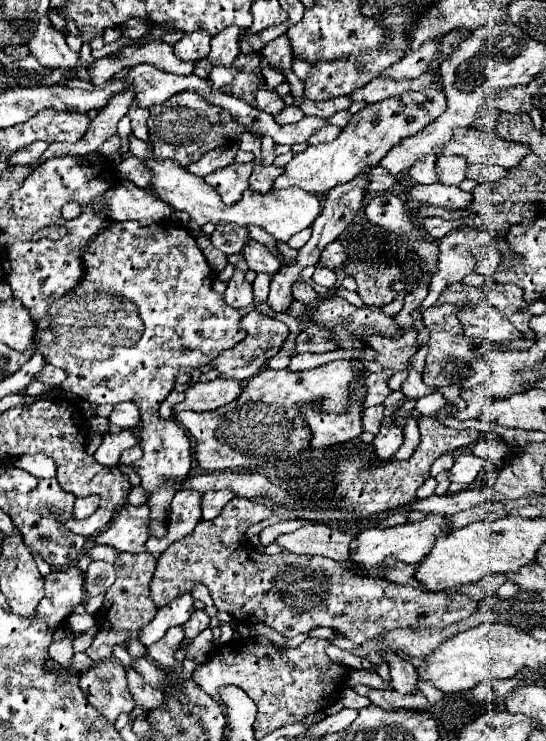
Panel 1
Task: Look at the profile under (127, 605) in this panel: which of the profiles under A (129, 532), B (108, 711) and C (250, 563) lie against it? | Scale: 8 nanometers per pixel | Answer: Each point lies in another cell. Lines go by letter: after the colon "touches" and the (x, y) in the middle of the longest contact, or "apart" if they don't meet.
A: touches (132, 553)
B: touches (103, 660)
C: touches (150, 583)

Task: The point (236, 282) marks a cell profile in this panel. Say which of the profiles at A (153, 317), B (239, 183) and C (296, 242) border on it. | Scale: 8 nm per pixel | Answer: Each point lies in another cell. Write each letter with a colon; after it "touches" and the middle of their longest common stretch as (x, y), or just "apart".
A: touches (242, 307)
B: apart
C: apart

